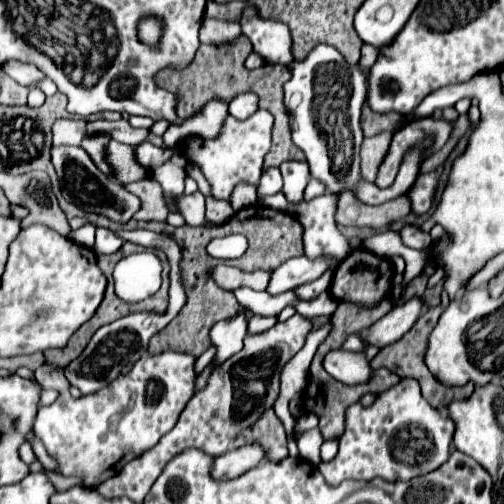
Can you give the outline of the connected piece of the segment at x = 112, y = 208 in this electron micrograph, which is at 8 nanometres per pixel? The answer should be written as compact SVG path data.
M54 146L52 148L52 164L54 164L60 184L62 184L62 196L68 202L76 204L80 210L102 214L120 224L126 224L140 210L140 200L136 200L136 196L132 196L132 192L128 192L116 180L104 176L104 172L100 172L96 168L92 158L80 146L68 146L68 148Z

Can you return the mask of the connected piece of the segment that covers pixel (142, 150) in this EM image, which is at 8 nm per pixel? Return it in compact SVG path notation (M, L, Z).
M142 142L142 144L138 144L136 148L134 148L134 154L136 154L136 160L144 166L144 168L148 168L148 172L154 172L160 164L164 164L168 158L170 158L170 154L172 154L172 150L160 150L160 148L156 148L152 142Z

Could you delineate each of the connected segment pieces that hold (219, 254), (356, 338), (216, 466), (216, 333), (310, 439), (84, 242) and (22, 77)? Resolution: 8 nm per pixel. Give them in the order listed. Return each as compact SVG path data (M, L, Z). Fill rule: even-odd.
M232 234L212 240L208 244L208 254L220 260L232 260L232 258L240 258L246 252L246 248L248 248L246 238L240 234Z
M350 334L344 342L344 350L350 350L350 352L364 352L364 348L366 348L366 344L360 334Z
M258 444L230 450L214 460L212 478L214 480L234 480L236 476L242 476L244 472L248 472L248 468L256 468L260 460L264 460L264 452Z
M242 314L222 320L212 326L210 342L216 348L216 354L212 358L214 368L218 368L224 360L228 360L230 356L242 350L244 336L246 336L246 318Z
M318 428L300 434L300 438L298 438L300 456L302 456L308 464L318 466L318 464L320 464L320 446L322 446L322 442L324 442L324 438L320 436L320 430L318 430Z
M86 224L86 226L82 226L80 230L70 232L66 238L72 240L74 244L80 244L80 246L88 246L88 248L92 248L92 244L94 244L94 230L96 230L94 224Z
M16 60L6 62L6 64L2 66L2 70L4 70L10 78L14 78L18 84L22 84L22 86L30 86L30 84L34 84L34 82L38 82L38 80L44 78L44 74L42 74L36 66L32 66L32 64L22 64L22 62L16 62Z

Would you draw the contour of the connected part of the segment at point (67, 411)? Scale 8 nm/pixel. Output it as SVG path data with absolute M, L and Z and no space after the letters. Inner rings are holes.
M164 352L158 356L144 354L126 376L118 376L100 392L82 396L80 400L74 400L72 396L58 396L52 406L40 408L34 424L34 434L42 440L48 454L60 462L60 472L64 476L78 476L86 486L96 488L112 474L112 470L120 468L120 460L126 464L128 460L138 458L148 448L158 444L158 440L170 432L172 426L176 426L178 416L194 396L194 360L194 356L182 352Z

